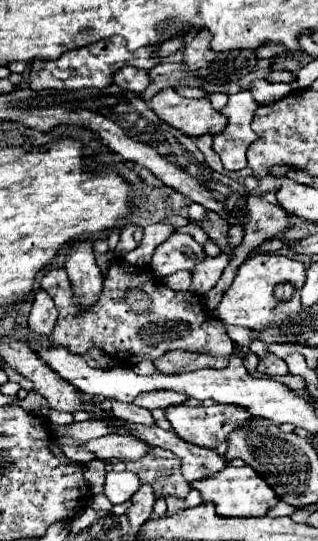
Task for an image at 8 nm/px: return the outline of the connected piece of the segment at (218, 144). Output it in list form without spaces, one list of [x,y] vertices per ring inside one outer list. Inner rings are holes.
[[[249,90],[229,96],[229,102],[221,108],[227,118],[227,130],[213,136],[213,150],[219,154],[225,170],[243,170],[247,166],[247,148],[257,140],[251,130],[251,120],[255,114],[255,100]]]

